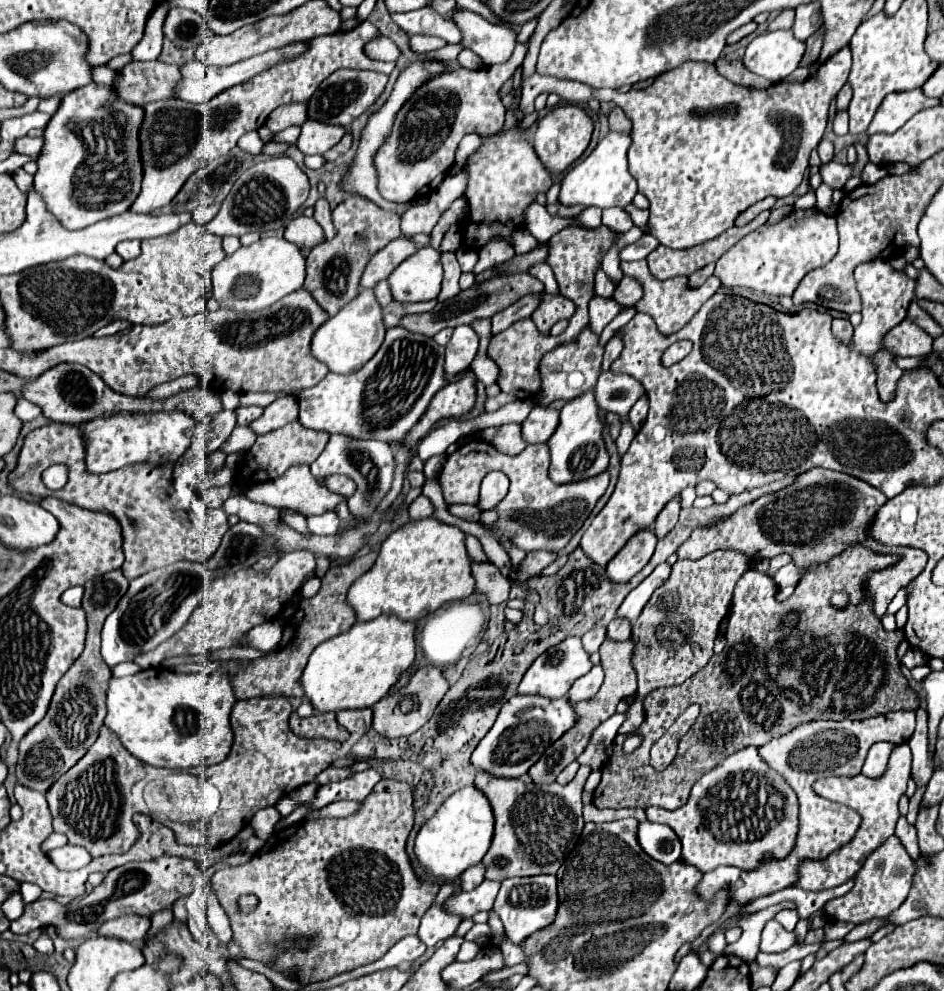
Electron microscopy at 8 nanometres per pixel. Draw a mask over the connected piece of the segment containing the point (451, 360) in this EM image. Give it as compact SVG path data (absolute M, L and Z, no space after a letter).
M462 325L454 329L452 339L446 345L446 363L444 369L448 377L458 375L460 371L468 369L474 355L478 351L478 335L470 325Z

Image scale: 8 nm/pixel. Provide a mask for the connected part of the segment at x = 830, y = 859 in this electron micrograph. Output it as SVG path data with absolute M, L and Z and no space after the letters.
M904 743L904 745L896 745L892 749L886 771L876 779L860 773L856 777L826 777L826 779L820 779L814 783L814 791L818 791L822 797L832 799L840 805L846 805L846 807L852 807L854 811L858 811L862 817L862 823L860 823L854 839L846 847L832 851L826 859L804 859L798 865L798 879L794 881L792 887L800 887L804 891L826 891L826 889L832 889L832 887L838 887L838 885L850 881L856 875L856 871L862 867L864 859L886 837L894 835L894 827L900 817L898 799L906 791L906 783L910 777L910 761L912 761L910 747L908 747L908 743Z

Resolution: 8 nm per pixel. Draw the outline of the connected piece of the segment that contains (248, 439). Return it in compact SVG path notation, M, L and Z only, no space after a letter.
M236 427L232 435L226 439L226 443L220 447L224 453L234 453L234 451L248 451L256 441L256 435L250 427Z

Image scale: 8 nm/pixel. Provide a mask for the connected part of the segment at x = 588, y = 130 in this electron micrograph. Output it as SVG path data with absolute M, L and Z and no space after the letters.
M558 105L540 119L536 133L532 137L532 145L538 159L550 173L562 173L584 153L584 149L590 143L590 137L592 137L592 119L586 115L586 111L578 105Z

